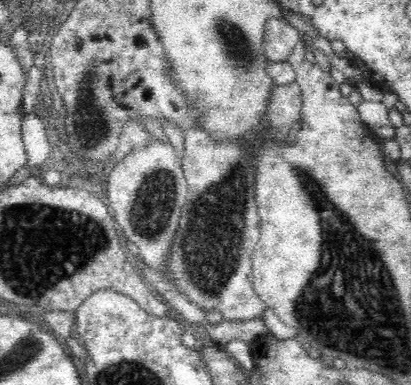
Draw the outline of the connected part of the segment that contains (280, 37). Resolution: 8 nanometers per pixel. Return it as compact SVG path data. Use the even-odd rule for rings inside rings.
M282 17L270 18L266 22L266 34L262 43L264 54L270 61L285 61L301 39L295 27Z

